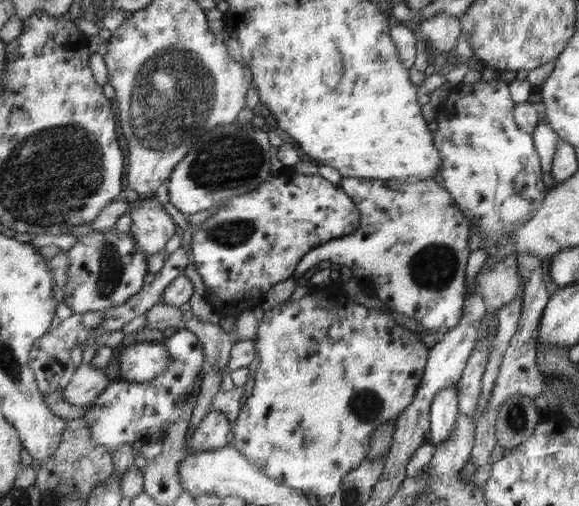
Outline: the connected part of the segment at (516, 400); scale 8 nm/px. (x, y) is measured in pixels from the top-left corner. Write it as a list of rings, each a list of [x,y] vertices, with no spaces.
[[[525,395],[507,397],[497,413],[495,435],[497,445],[505,450],[524,443],[533,435],[535,426],[543,417],[534,398]]]

